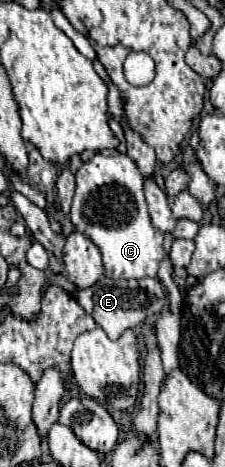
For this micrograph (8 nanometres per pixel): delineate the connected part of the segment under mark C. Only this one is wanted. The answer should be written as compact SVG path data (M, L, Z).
M96 152L92 160L82 164L76 172L76 194L70 220L78 232L86 234L100 248L106 270L104 274L108 278L138 280L144 276L156 276L158 264L164 258L164 234L152 228L144 200L144 180L126 154L106 156Z

